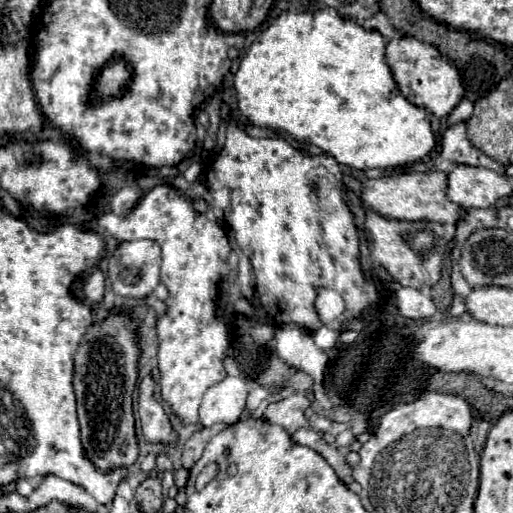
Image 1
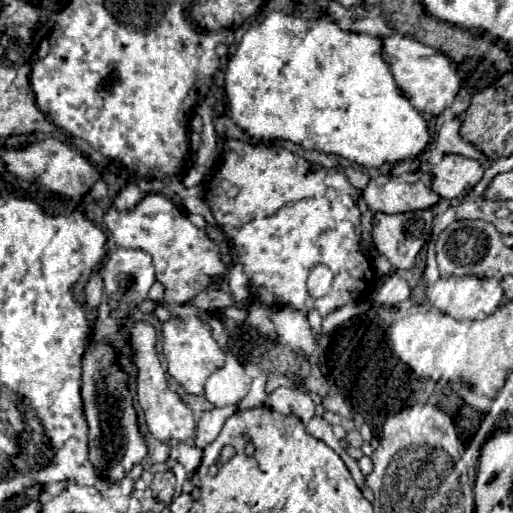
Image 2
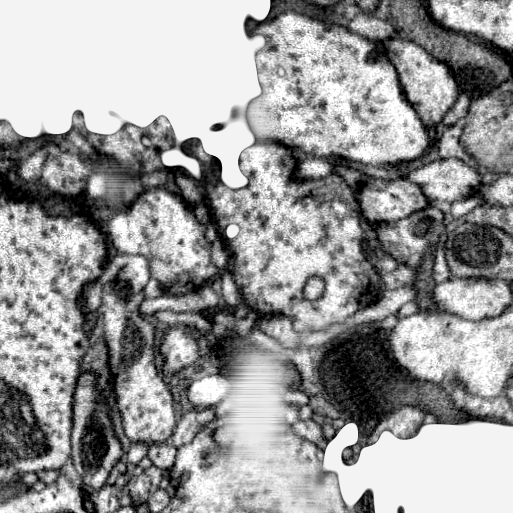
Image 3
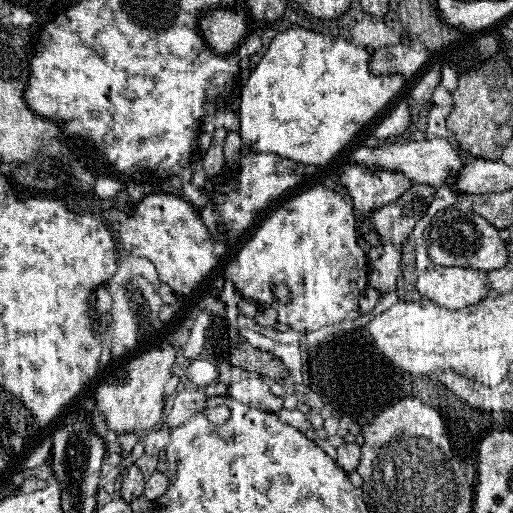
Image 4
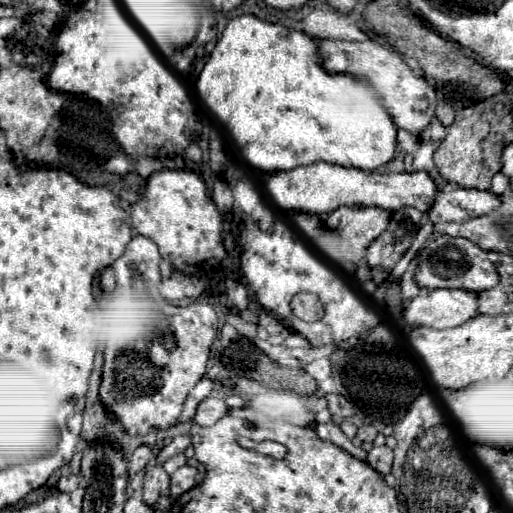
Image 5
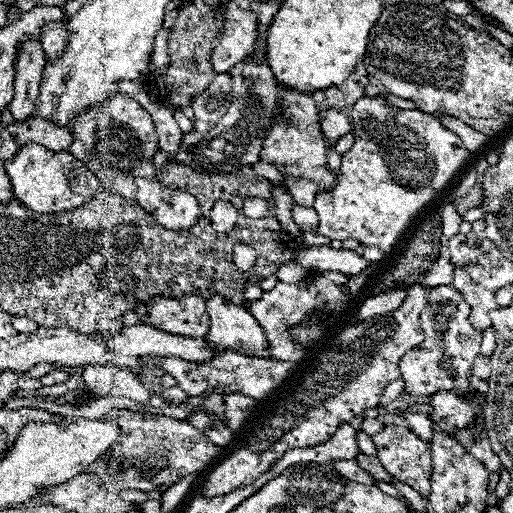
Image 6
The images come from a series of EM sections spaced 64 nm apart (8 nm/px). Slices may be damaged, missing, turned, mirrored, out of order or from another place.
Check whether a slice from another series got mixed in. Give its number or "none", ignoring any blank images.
6

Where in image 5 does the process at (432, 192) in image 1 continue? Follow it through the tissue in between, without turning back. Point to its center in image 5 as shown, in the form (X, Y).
(357, 229)

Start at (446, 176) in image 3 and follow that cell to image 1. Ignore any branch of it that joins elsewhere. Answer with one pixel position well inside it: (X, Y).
(469, 187)

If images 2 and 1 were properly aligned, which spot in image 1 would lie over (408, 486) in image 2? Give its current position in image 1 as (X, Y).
(404, 468)

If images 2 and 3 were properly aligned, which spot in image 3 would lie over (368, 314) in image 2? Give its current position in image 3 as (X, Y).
(371, 320)

